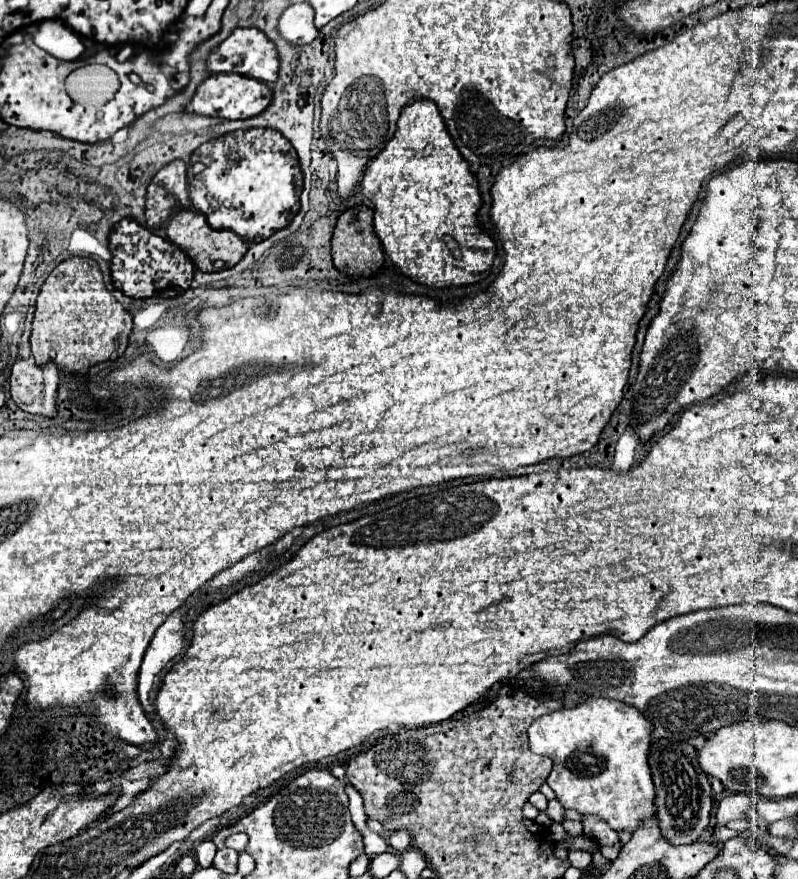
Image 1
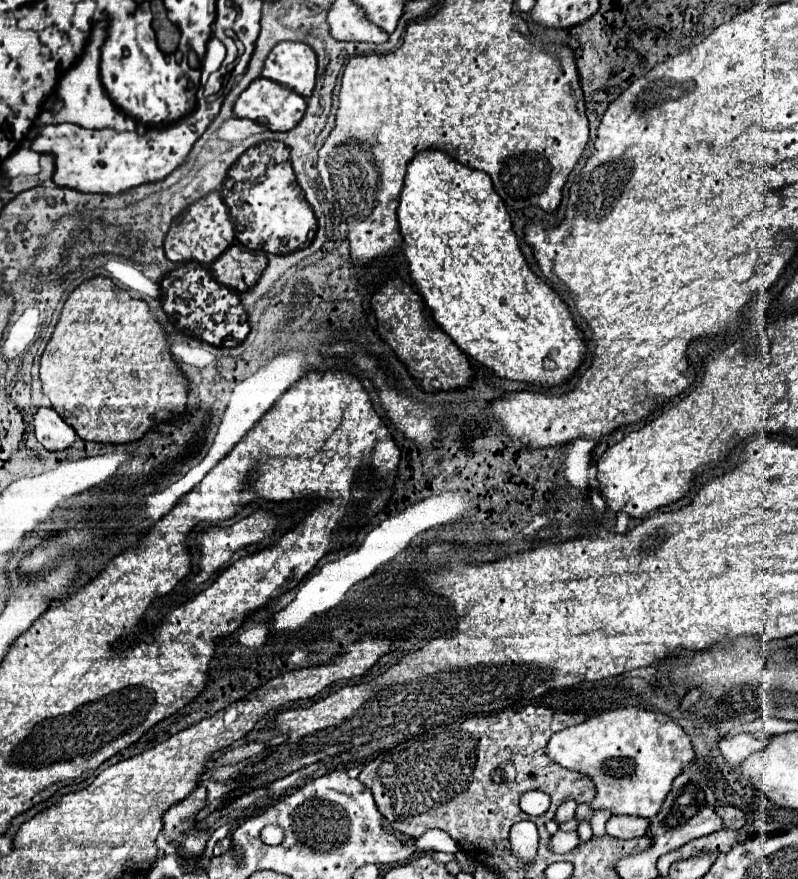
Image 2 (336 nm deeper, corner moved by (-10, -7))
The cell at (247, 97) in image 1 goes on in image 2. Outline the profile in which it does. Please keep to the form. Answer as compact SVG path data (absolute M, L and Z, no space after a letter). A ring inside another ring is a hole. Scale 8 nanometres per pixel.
M258 78L250 84L250 88L246 88L236 106L234 106L234 116L236 118L248 118L252 122L264 122L266 128L270 130L276 130L276 132L288 132L292 130L304 116L306 112L306 98L302 98L300 94L296 94L294 90L278 84L278 82L272 82L272 80L266 80L266 78Z

